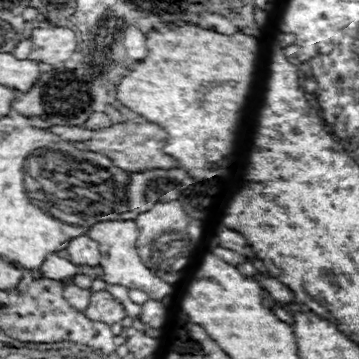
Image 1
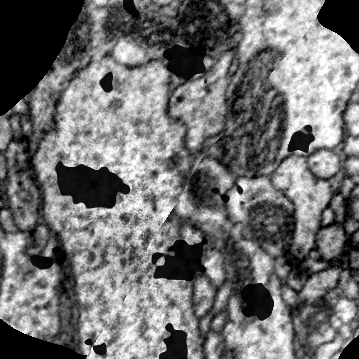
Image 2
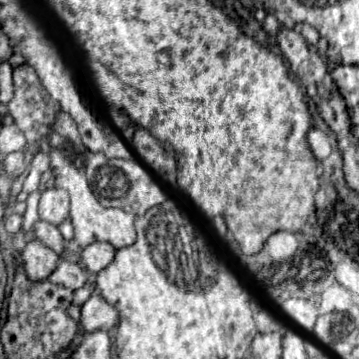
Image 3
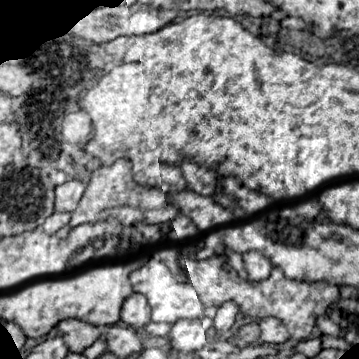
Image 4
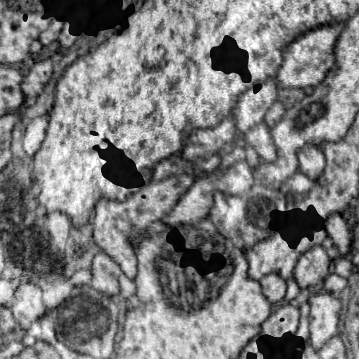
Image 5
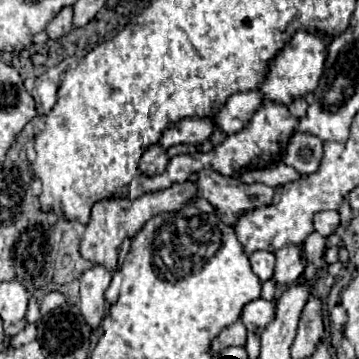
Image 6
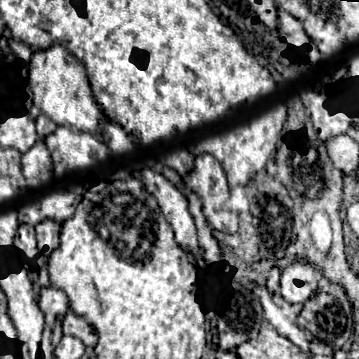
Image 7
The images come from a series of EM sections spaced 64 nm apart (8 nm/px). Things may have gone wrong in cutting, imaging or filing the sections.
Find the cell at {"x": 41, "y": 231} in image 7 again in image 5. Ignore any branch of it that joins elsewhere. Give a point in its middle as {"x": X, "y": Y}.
{"x": 274, "y": 288}

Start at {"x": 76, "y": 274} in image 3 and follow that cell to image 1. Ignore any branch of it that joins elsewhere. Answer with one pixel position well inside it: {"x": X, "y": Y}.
{"x": 77, "y": 298}

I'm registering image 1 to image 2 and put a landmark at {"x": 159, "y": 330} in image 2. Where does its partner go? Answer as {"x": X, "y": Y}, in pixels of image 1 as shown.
{"x": 279, "y": 225}

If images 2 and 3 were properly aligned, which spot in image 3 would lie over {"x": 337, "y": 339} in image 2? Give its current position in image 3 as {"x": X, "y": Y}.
{"x": 4, "y": 109}

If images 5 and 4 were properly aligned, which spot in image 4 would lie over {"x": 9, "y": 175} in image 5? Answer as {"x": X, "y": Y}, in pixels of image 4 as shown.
{"x": 100, "y": 51}

